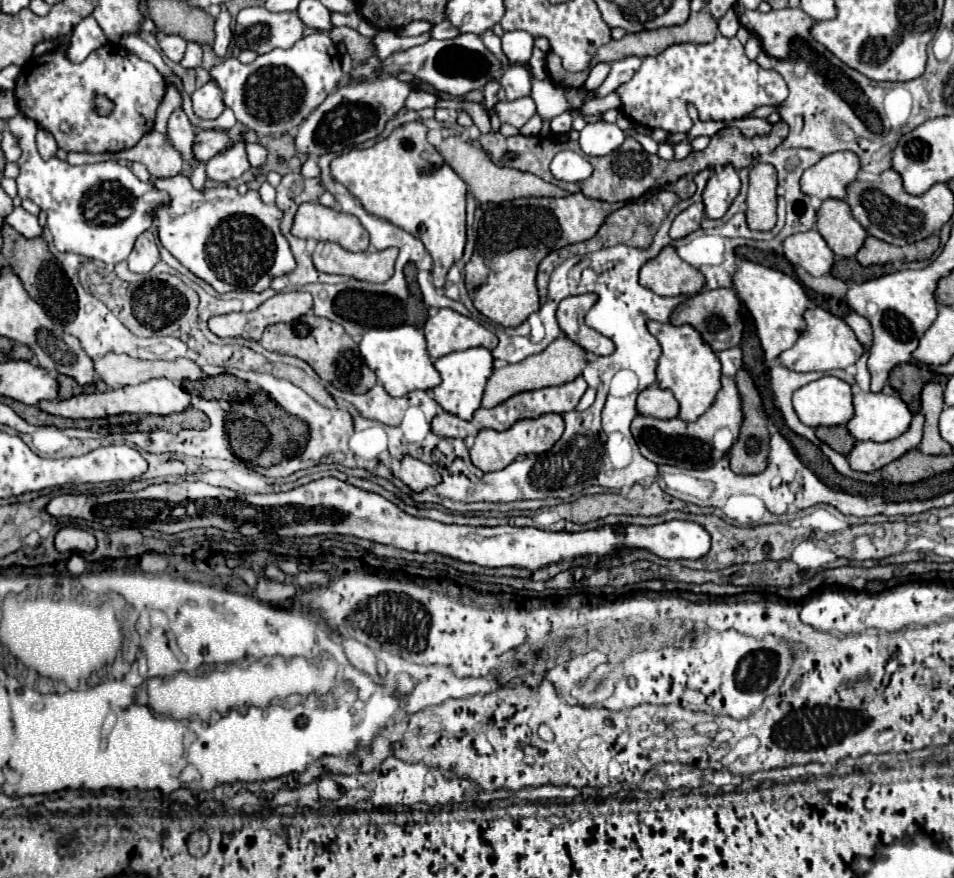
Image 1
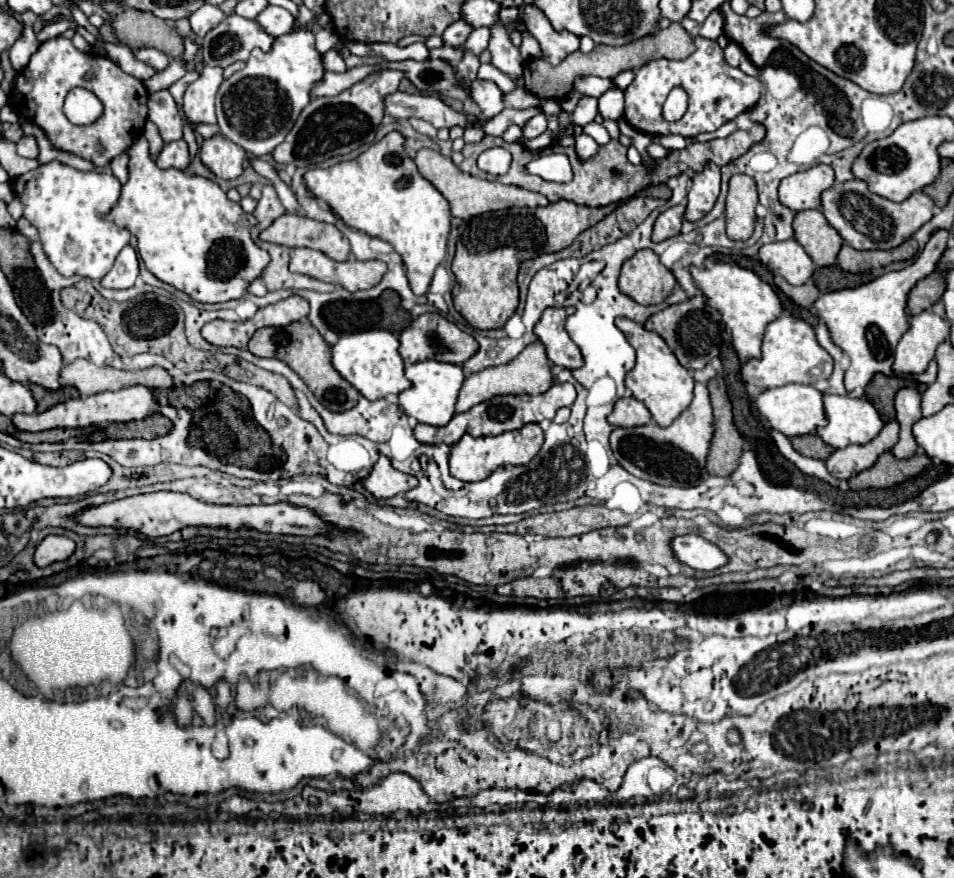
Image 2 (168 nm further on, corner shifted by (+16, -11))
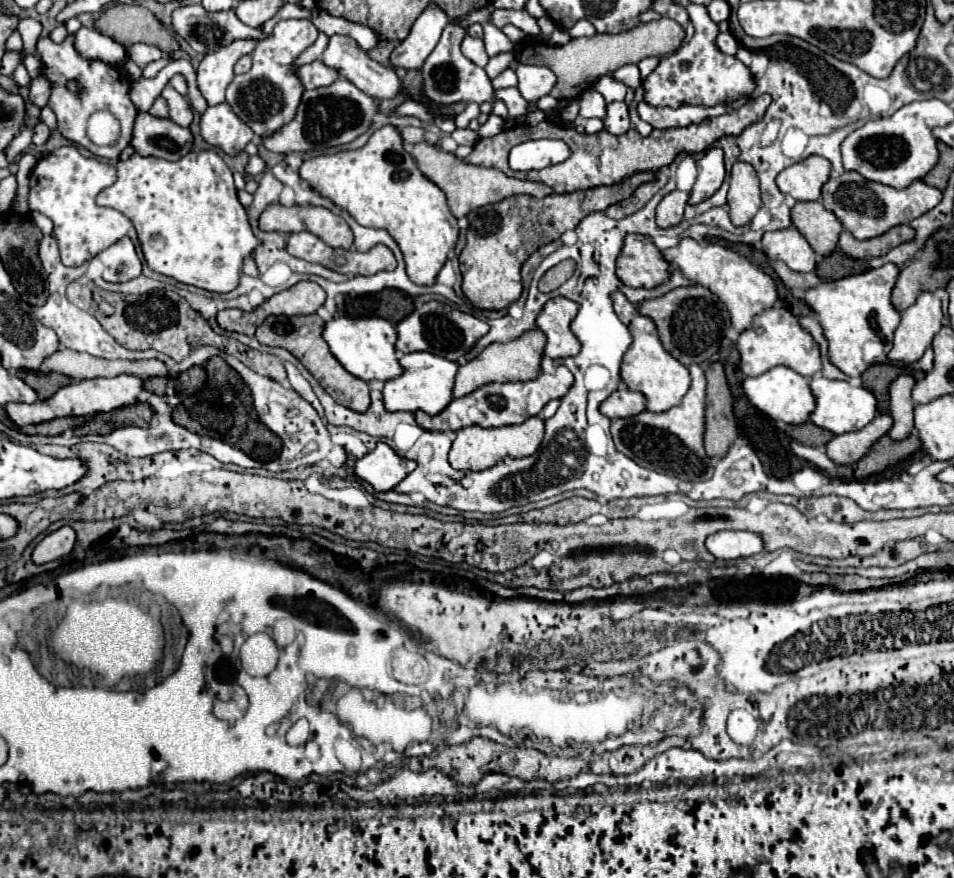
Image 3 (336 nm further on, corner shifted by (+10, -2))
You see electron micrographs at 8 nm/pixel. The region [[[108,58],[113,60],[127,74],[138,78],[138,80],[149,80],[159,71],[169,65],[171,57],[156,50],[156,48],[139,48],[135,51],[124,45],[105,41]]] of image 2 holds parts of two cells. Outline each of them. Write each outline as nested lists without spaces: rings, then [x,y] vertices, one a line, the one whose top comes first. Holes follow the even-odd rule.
[[[105,41],[105,48],[110,60],[116,62],[124,72],[138,78],[138,80],[146,81],[159,73],[159,71],[153,68],[153,66],[150,66],[150,64],[138,60],[138,58],[134,56],[133,51],[130,51],[130,49],[124,45]]]
[[[139,48],[138,50],[133,51],[134,56],[146,64],[150,64],[153,68],[156,68],[158,71],[164,70],[169,65],[171,57],[168,57],[167,54],[156,50],[156,48]]]

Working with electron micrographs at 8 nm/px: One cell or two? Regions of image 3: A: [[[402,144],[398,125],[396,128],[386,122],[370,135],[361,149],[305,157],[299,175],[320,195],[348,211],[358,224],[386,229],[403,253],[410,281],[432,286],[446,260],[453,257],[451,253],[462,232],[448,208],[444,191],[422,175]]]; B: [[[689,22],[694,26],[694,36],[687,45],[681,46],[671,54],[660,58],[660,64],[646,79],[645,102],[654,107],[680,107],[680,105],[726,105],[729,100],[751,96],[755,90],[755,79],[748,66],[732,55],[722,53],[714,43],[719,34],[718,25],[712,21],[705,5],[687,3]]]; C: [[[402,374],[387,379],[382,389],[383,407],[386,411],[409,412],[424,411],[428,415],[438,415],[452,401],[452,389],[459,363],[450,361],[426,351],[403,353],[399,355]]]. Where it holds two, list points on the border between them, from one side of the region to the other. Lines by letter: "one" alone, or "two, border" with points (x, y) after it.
A: one
B: one
C: one

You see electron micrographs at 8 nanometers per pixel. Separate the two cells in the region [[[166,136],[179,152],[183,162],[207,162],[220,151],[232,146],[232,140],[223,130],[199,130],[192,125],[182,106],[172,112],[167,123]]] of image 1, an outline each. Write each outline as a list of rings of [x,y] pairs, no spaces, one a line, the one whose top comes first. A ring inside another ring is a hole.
[[[182,106],[177,107],[172,112],[172,116],[170,116],[167,123],[166,136],[171,141],[173,148],[179,152],[183,162],[187,162],[189,165],[195,163],[192,155],[192,145],[197,135],[197,130],[188,119],[186,113],[184,113]]]
[[[197,130],[192,145],[192,155],[195,161],[207,162],[220,151],[225,151],[232,146],[232,140],[223,130]]]

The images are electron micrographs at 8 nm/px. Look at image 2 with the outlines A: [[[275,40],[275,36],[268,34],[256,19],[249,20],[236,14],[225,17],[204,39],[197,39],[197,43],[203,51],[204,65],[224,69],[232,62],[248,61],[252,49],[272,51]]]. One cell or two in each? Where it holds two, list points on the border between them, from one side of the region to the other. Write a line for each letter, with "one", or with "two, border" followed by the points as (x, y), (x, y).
A: one

